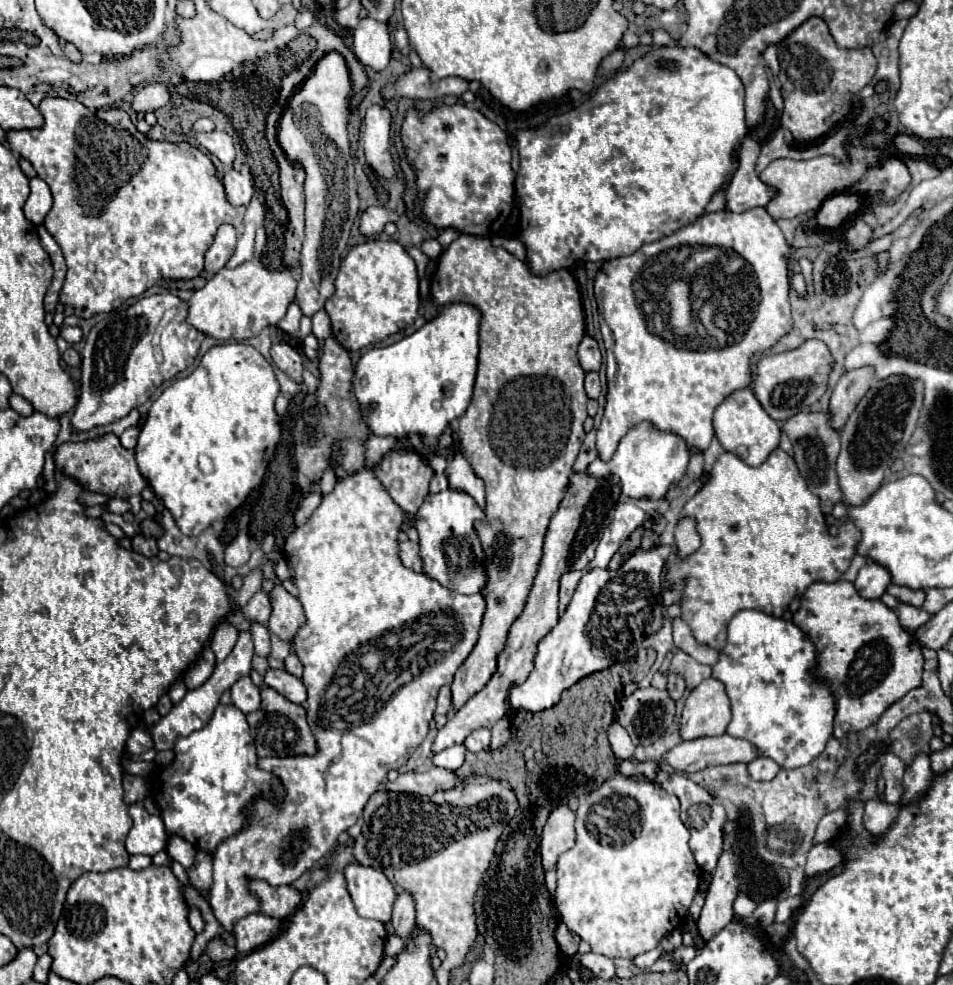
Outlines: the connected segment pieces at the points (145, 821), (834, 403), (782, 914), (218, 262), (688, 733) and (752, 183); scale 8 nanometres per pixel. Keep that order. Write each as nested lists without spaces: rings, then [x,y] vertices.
[[[140,803],[129,806],[128,813],[132,816],[132,830],[126,838],[126,850],[130,854],[146,854],[154,856],[166,848],[166,830],[160,816],[146,812]]]
[[[872,368],[852,370],[838,380],[830,398],[830,408],[828,408],[830,426],[834,430],[840,430],[844,426],[848,414],[852,414],[852,410],[856,408],[856,402],[866,394],[872,380],[874,380]]]
[[[794,896],[794,898],[788,898],[788,900],[780,900],[778,902],[778,908],[776,908],[776,916],[774,920],[776,922],[788,922],[792,912],[802,904],[802,896]]]
[[[222,224],[218,228],[214,244],[206,252],[206,266],[204,266],[204,270],[208,274],[216,274],[218,270],[222,270],[226,266],[226,262],[232,258],[234,250],[236,250],[236,240],[238,240],[236,230],[230,224]]]
[[[708,678],[708,682],[702,682],[700,686],[696,686],[690,692],[690,696],[686,698],[682,718],[680,718],[680,738],[682,740],[696,740],[702,736],[722,736],[726,732],[730,718],[732,718],[730,702],[728,702],[728,694],[724,694],[722,682]]]
[[[748,136],[742,142],[738,154],[738,170],[726,190],[726,210],[746,212],[754,206],[766,206],[774,196],[774,188],[760,182],[755,164],[761,152],[761,146]]]

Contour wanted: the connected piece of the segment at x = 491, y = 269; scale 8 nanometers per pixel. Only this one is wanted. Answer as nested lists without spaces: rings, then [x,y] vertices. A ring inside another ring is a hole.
[[[462,234],[448,248],[444,248],[440,256],[436,274],[430,284],[430,300],[424,314],[426,320],[432,320],[438,308],[454,302],[464,302],[480,310],[480,352],[474,396],[466,414],[460,418],[458,434],[466,460],[486,486],[486,518],[484,522],[476,522],[474,530],[480,538],[488,562],[484,564],[486,612],[480,628],[480,638],[452,680],[452,704],[458,710],[490,682],[492,674],[496,672],[496,658],[506,646],[508,630],[526,604],[542,558],[542,544],[548,522],[564,498],[568,476],[572,474],[572,464],[586,436],[582,424],[588,418],[588,396],[584,392],[586,372],[578,364],[576,356],[578,344],[584,336],[584,310],[578,282],[570,270],[556,270],[546,276],[538,276],[528,270],[526,262],[512,256],[506,248],[492,246],[490,238]],[[504,554],[510,556],[510,562],[500,560]]]

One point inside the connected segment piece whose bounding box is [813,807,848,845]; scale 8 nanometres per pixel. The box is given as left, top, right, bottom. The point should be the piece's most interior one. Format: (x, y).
(833, 822)

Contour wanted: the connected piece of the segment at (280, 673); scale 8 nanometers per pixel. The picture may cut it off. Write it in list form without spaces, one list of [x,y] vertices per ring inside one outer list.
[[[268,670],[268,674],[264,676],[264,682],[294,704],[306,702],[306,688],[302,680],[288,674],[286,670]]]

